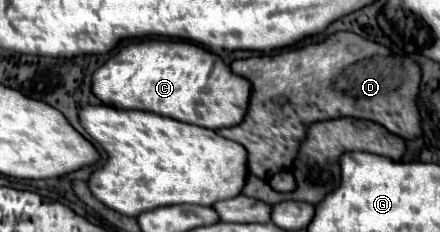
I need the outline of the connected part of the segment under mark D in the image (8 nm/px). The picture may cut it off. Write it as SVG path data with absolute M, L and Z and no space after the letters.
M336 32L300 50L236 60L230 68L252 84L252 92L244 120L238 126L218 130L218 134L246 148L248 172L262 180L290 170L300 140L312 122L350 116L382 124L388 132L396 132L402 138L416 138L420 134L420 114L416 108L420 66L354 32Z

